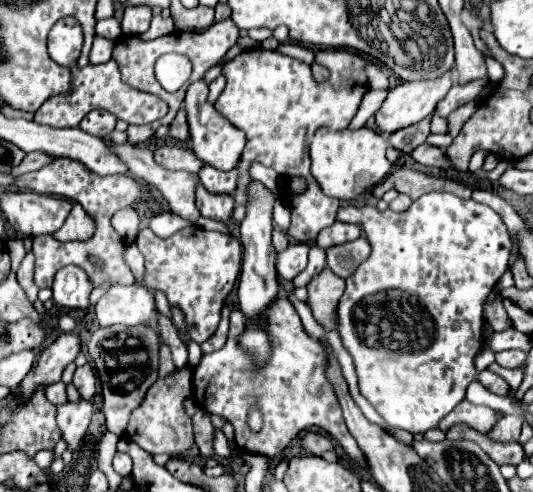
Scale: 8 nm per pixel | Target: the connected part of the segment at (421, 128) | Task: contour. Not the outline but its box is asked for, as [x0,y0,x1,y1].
[388,116,432,154]

